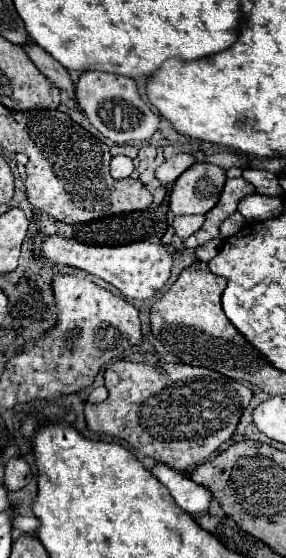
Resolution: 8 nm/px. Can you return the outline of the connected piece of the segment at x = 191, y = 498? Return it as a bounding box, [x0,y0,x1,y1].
[152,462,212,514]

